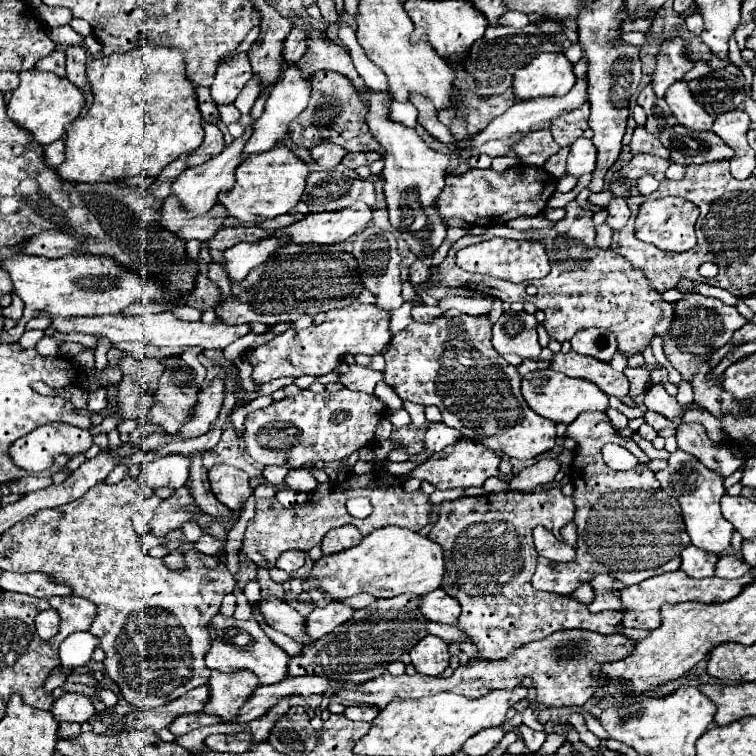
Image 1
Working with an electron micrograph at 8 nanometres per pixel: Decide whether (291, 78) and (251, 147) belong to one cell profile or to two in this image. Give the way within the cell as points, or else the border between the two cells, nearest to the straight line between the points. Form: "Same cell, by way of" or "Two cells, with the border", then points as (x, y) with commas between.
Same cell, by way of (285, 84)

